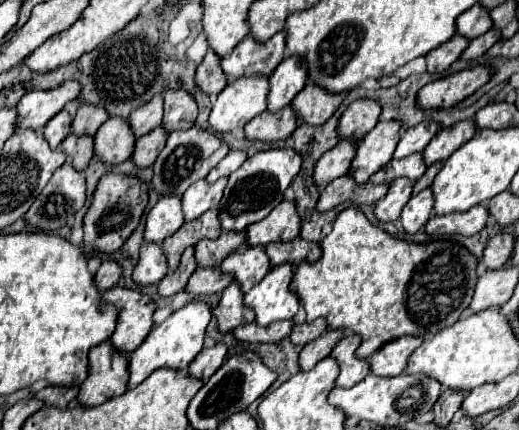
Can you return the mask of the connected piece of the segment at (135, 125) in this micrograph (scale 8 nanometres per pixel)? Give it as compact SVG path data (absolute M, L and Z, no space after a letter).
M162 95L154 97L154 101L150 101L148 105L142 105L128 117L128 125L134 137L142 137L150 133L152 129L160 127L160 123L162 123Z

